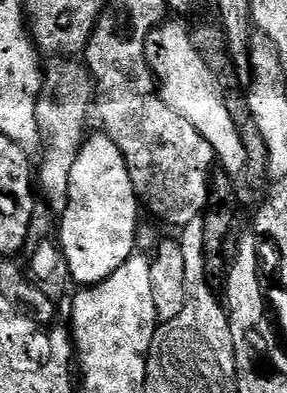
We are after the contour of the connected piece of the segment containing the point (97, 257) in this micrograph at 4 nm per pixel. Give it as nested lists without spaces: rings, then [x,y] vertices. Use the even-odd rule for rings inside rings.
[[[105,133],[91,134],[85,140],[78,154],[76,165],[72,165],[72,181],[68,185],[68,205],[66,212],[60,216],[60,242],[62,252],[68,261],[71,280],[78,285],[97,285],[103,283],[124,261],[135,254],[136,240],[140,230],[138,211],[140,200],[134,191],[132,177],[128,177],[128,165],[116,149],[116,145]]]

